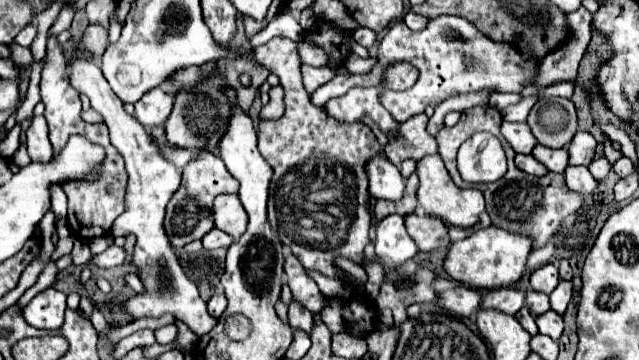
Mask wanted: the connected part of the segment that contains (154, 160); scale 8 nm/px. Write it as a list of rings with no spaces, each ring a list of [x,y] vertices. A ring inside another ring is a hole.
[[[74,57],[70,63],[70,81],[72,87],[80,93],[88,95],[92,109],[96,109],[108,129],[110,129],[110,141],[120,151],[120,155],[126,161],[128,169],[128,193],[126,193],[126,213],[122,213],[114,225],[112,233],[134,233],[136,235],[136,247],[134,247],[134,265],[140,269],[140,279],[146,287],[144,295],[136,295],[128,301],[124,301],[120,307],[124,313],[130,313],[132,317],[160,317],[162,313],[174,313],[180,321],[184,321],[196,335],[208,333],[218,319],[214,319],[208,313],[206,303],[200,299],[196,285],[184,275],[174,249],[164,233],[162,221],[164,221],[164,209],[166,203],[172,199],[174,191],[178,191],[182,181],[182,171],[172,165],[156,145],[156,141],[150,137],[150,133],[130,115],[126,115],[122,101],[114,95],[110,85],[106,83],[100,67],[88,59],[88,57]]]

